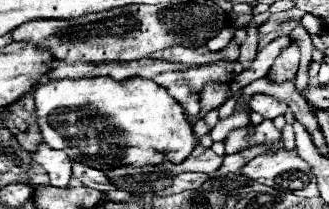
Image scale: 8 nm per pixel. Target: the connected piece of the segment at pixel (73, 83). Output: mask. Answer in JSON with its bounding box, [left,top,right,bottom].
[33,79,199,171]

